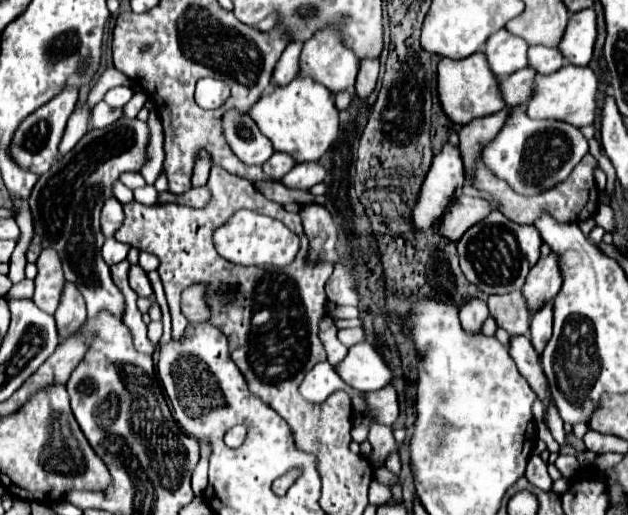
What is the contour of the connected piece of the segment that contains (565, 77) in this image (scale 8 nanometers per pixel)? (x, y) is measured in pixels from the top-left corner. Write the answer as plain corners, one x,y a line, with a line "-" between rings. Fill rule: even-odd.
562,66
558,72
540,76
536,74
534,78
534,88
532,88
532,98
526,104
526,114
534,120
560,120
572,126
588,126
596,118
596,94
598,94
598,84
600,78
588,68
588,66

